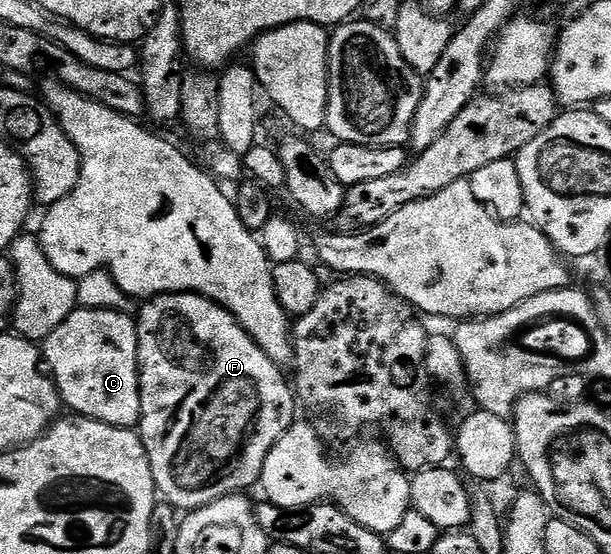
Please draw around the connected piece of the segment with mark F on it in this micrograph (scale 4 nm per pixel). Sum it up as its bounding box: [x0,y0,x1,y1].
[136,292,296,512]

